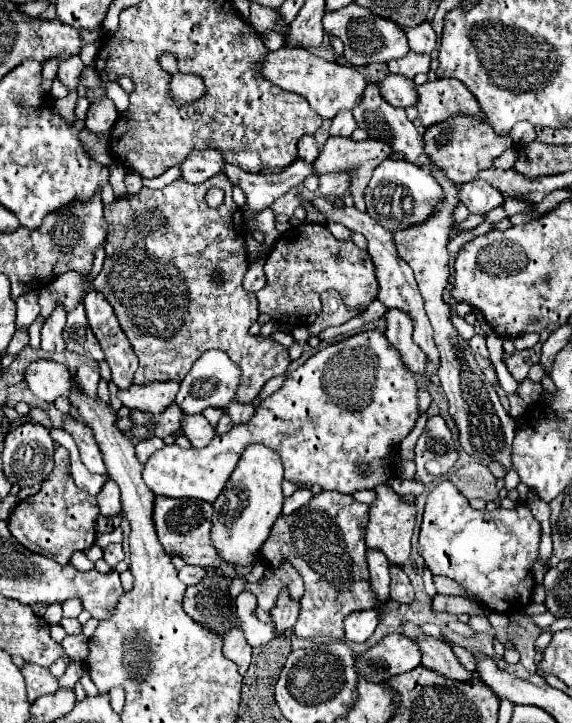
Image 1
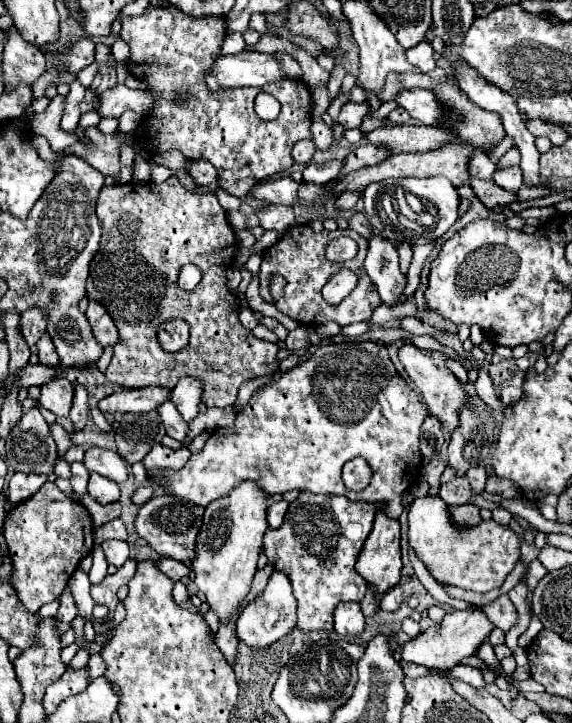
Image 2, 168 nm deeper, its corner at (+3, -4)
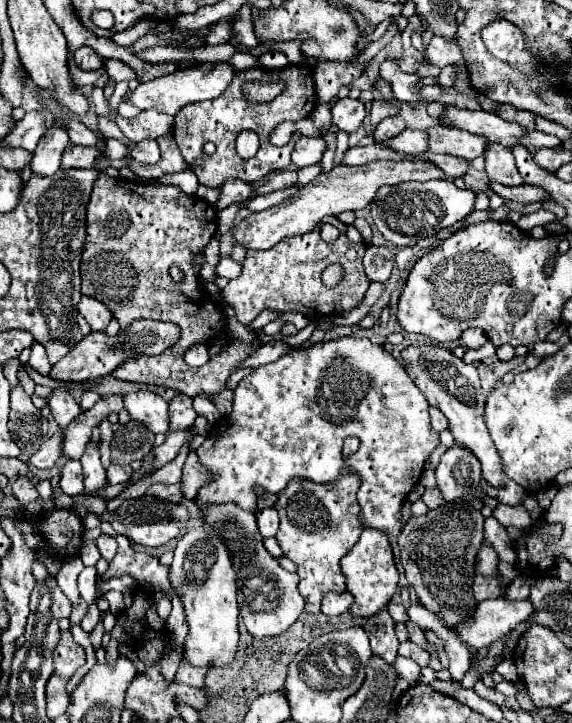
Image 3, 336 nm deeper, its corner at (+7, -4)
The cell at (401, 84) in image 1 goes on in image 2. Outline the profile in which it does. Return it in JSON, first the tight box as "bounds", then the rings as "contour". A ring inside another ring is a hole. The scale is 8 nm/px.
{"bounds":[395,87,447,125],"contour":[[[419,87],[403,89],[397,93],[395,103],[423,125],[439,125],[447,119],[439,101],[427,89],[419,89]]]}

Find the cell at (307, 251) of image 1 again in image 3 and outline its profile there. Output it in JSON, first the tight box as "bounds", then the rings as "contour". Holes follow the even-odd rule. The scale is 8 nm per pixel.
{"bounds":[221,217,369,325],"contour":[[[326,217],[307,235],[283,239],[281,243],[277,243],[277,247],[269,251],[247,251],[241,275],[237,279],[231,279],[227,287],[221,291],[227,303],[235,309],[237,321],[247,325],[265,309],[297,311],[313,321],[325,315],[337,315],[353,309],[363,299],[369,287],[369,279],[365,277],[365,271],[361,267],[361,259],[365,255],[365,243],[351,243],[345,231],[347,227],[337,217]],[[323,223],[335,225],[341,231],[341,235],[335,241],[325,243],[320,237]],[[333,263],[341,265],[345,273],[337,287],[327,287],[321,281],[321,273],[327,265]]]}

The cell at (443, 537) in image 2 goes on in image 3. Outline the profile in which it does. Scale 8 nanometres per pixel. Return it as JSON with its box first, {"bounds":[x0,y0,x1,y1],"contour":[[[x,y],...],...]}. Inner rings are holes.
{"bounds":[477,543,497,579],"contour":[[[487,543],[481,545],[479,557],[477,557],[477,573],[481,573],[485,579],[493,579],[497,573],[497,553]]]}

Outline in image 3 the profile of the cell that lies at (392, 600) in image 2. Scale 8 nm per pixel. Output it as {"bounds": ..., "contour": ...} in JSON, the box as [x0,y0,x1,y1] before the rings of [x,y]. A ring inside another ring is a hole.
{"bounds":[363,609,399,665],"contour":[[[383,609],[381,613],[365,619],[363,629],[365,629],[365,633],[369,635],[373,653],[375,653],[377,657],[385,659],[385,663],[393,665],[395,659],[397,659],[399,641],[397,641],[397,637],[395,637],[395,621],[391,619],[389,611]]]}

